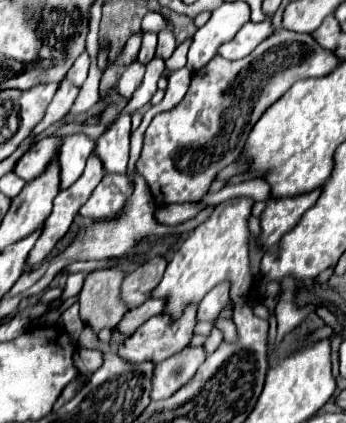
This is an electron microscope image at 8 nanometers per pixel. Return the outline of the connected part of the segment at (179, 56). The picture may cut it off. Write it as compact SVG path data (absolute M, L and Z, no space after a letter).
M187 38L184 42L176 47L172 56L165 61L165 75L170 71L180 69L186 65L187 52L190 47L191 41L191 38Z

